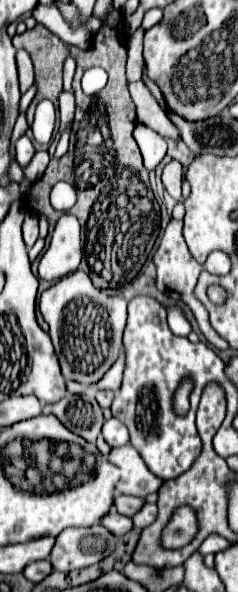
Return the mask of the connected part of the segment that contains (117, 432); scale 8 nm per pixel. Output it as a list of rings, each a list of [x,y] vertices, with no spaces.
[[[110,418],[110,420],[106,420],[106,422],[104,422],[102,436],[104,436],[104,440],[106,440],[112,448],[130,444],[128,428],[124,428],[124,424],[120,424],[120,420],[116,420],[116,418]]]

